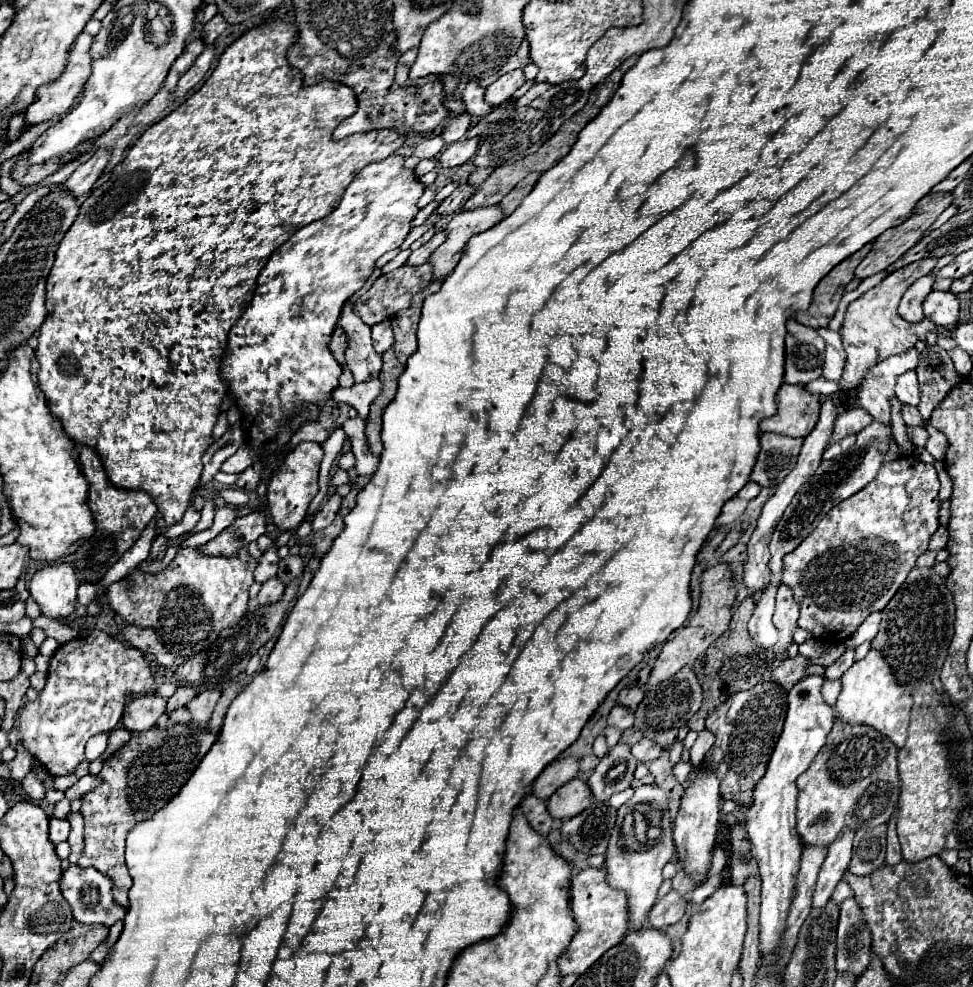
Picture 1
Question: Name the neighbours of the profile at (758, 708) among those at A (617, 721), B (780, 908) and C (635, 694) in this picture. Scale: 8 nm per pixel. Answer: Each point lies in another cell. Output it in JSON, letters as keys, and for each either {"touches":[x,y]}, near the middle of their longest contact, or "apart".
{"A":"apart","B":{"touches":[771,752]},"C":"apart"}

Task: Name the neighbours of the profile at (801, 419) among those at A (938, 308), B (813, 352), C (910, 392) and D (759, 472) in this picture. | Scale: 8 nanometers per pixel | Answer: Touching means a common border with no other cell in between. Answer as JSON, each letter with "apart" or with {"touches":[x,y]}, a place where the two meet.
{"A":"apart","B":{"touches":[792,384]},"C":"apart","D":{"touches":[782,434]}}

